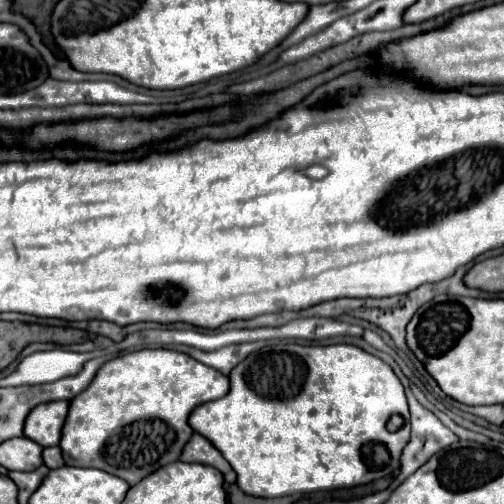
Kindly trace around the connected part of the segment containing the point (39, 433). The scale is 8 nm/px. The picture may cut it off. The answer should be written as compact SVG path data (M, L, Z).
M46 402L32 408L26 416L24 436L40 444L42 448L58 446L62 436L62 426L68 414L68 402Z

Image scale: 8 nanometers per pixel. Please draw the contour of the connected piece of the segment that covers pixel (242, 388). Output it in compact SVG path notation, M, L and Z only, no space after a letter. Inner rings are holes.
M274 344L266 346L252 356L244 358L236 368L230 372L230 392L224 398L200 404L190 414L190 426L194 432L208 438L222 456L230 462L234 472L238 474L238 486L242 492L260 498L280 498L296 492L318 492L318 490L338 490L338 488L352 488L360 484L374 482L378 478L390 476L400 468L400 454L410 440L410 412L404 396L404 388L392 368L382 362L380 358L350 346L350 344L334 344L334 346L302 346L302 344Z

